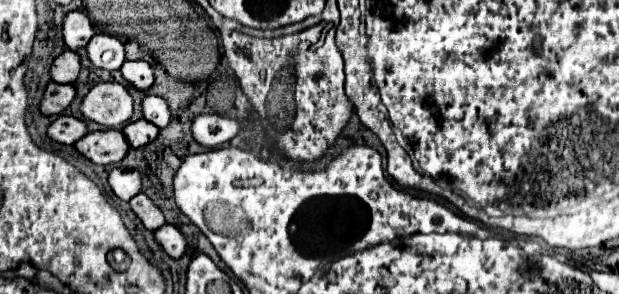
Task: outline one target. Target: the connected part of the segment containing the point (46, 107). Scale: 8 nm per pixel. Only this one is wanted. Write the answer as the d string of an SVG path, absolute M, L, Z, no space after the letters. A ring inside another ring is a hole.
M50 82L46 92L44 92L44 98L42 98L42 104L40 104L40 110L42 114L46 116L54 116L54 114L62 114L70 102L74 100L76 96L76 88L74 84L56 84L56 82Z

